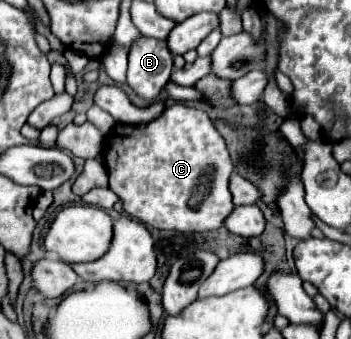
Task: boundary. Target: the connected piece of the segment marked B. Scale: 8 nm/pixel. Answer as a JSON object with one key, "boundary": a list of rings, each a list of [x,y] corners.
{"boundary":[[[139,36],[129,48],[129,70],[127,84],[145,100],[153,100],[159,90],[169,82],[173,70],[173,54],[167,48],[167,40],[155,40],[149,36]]]}

